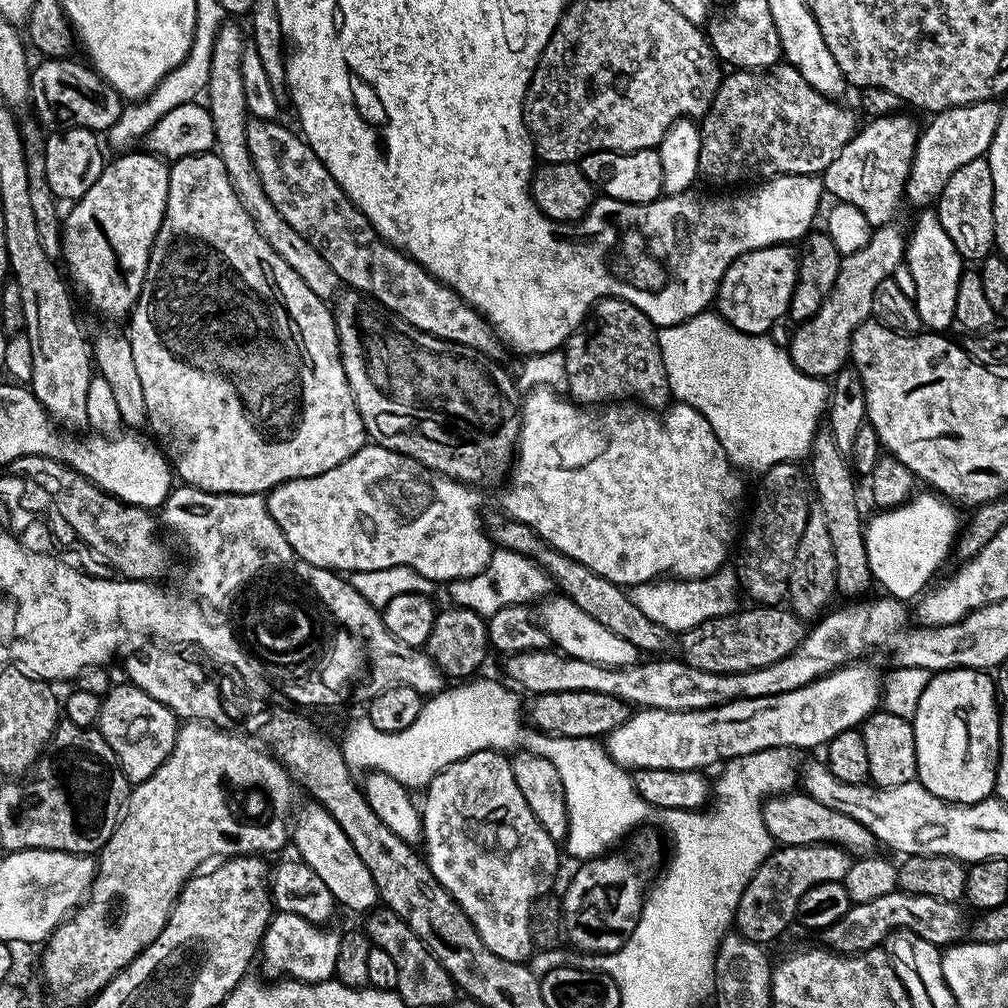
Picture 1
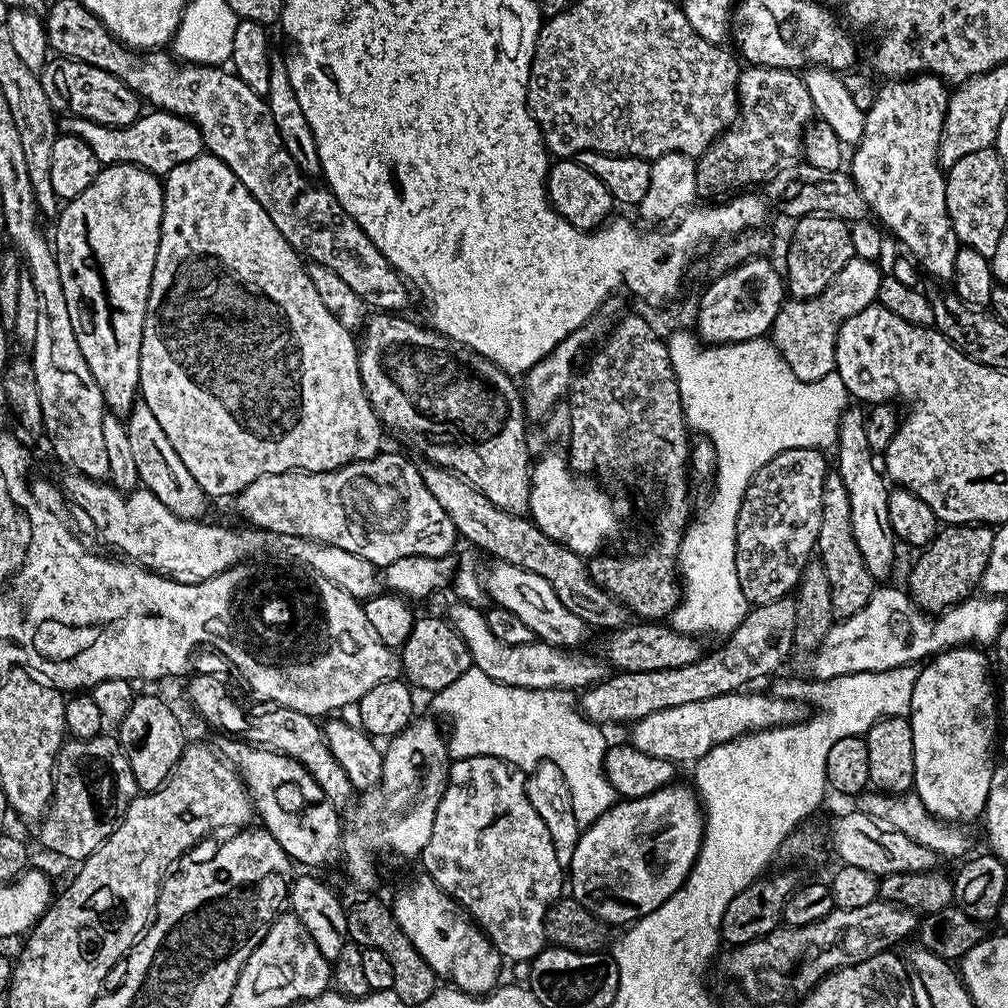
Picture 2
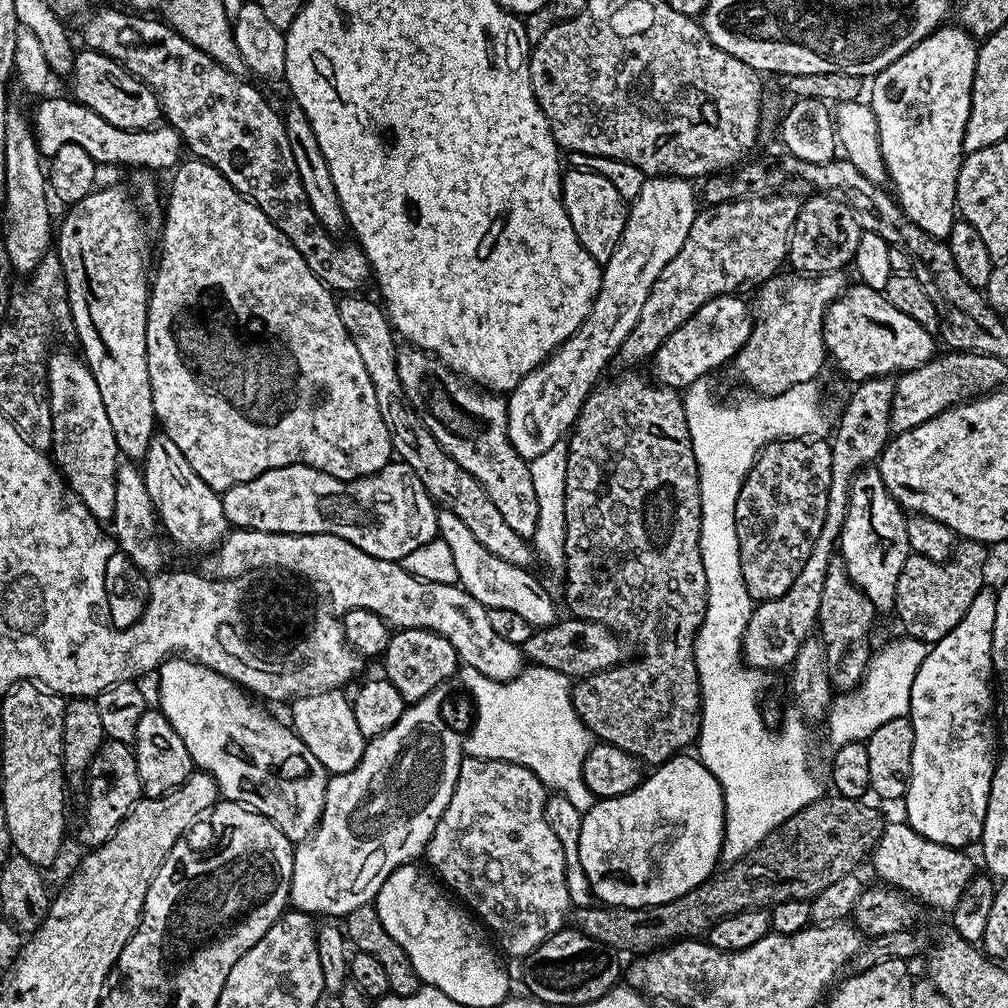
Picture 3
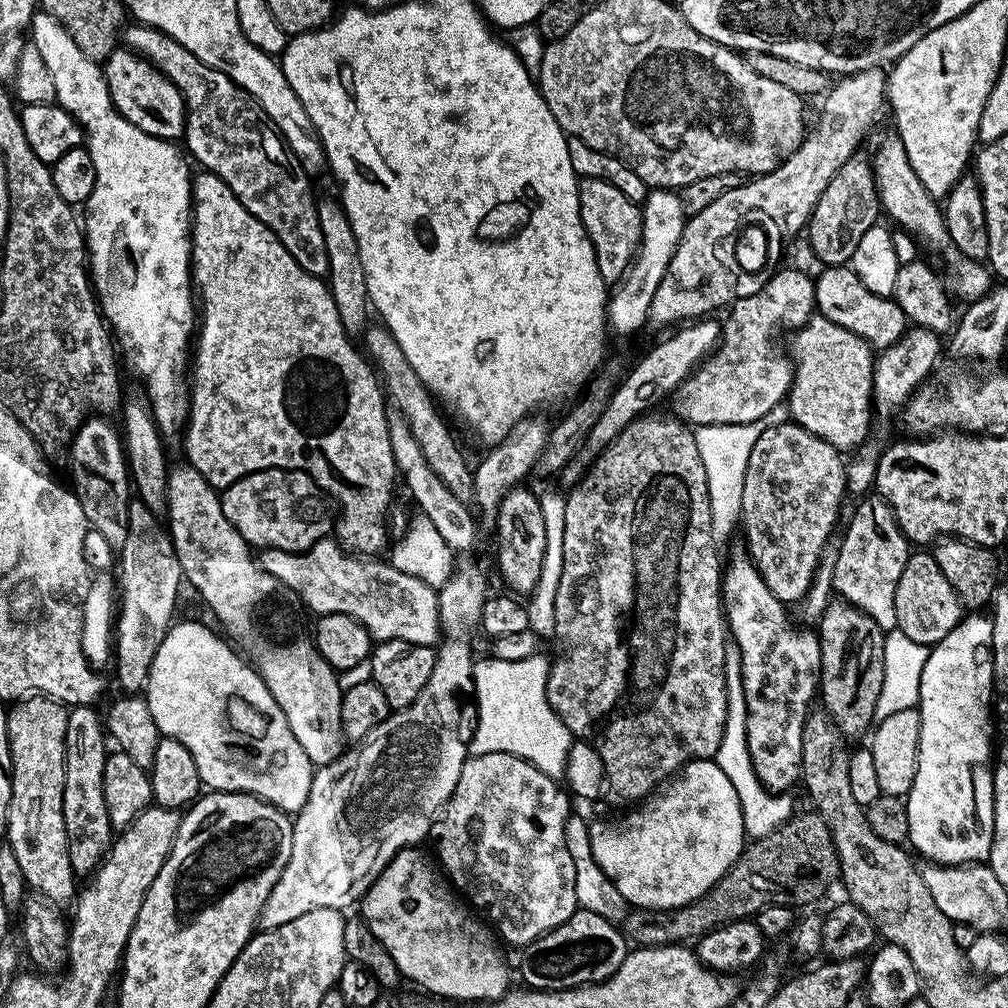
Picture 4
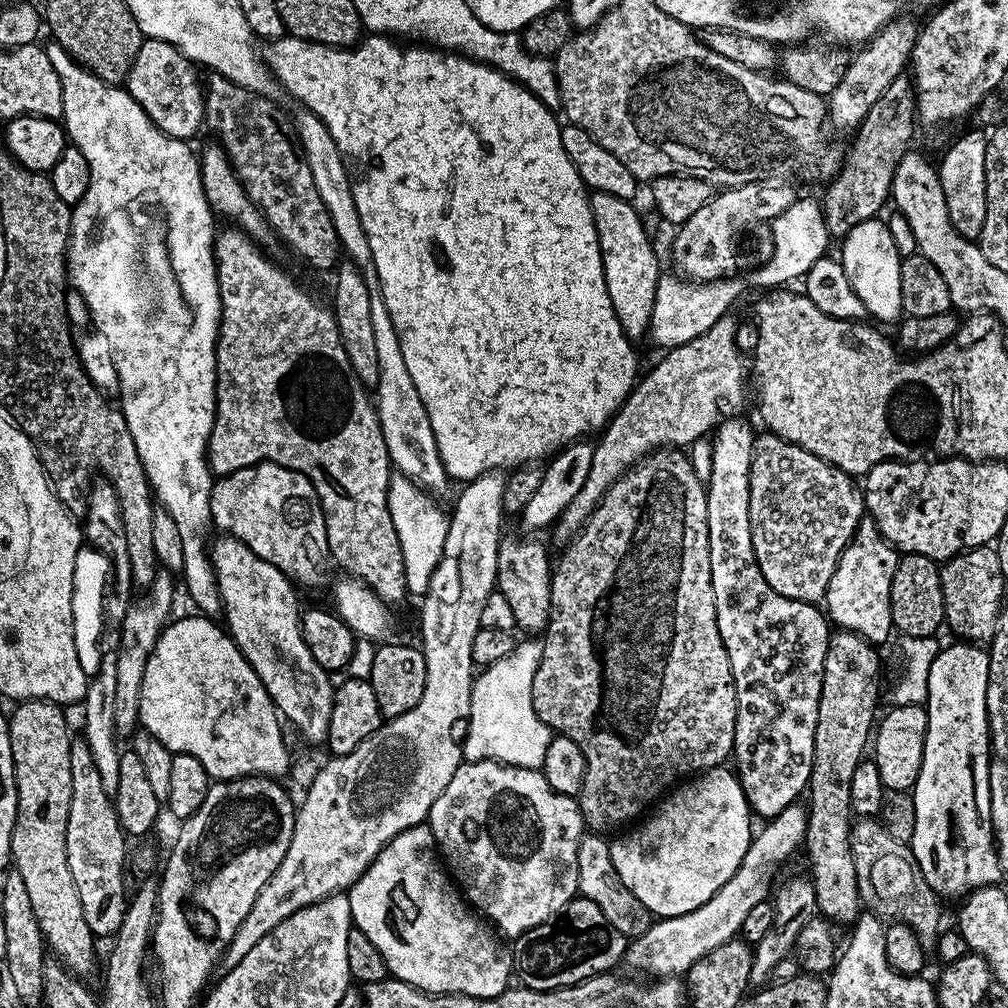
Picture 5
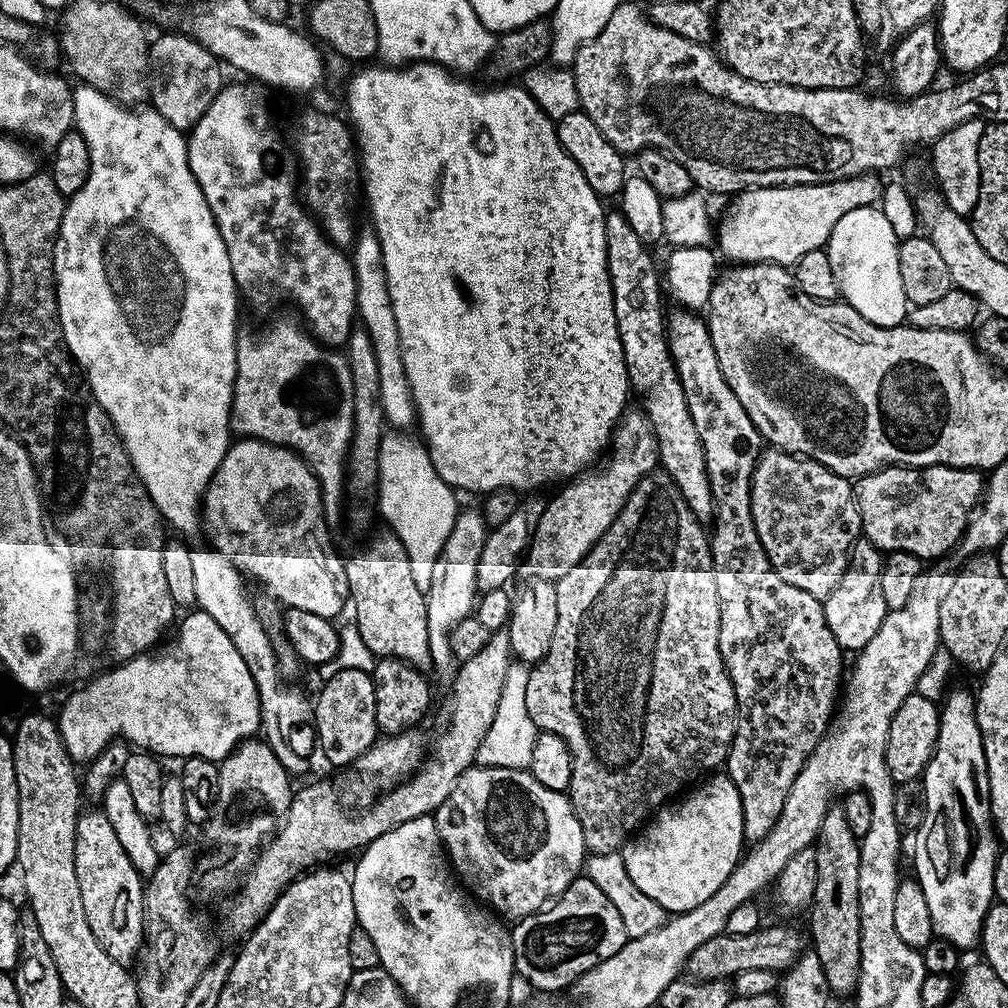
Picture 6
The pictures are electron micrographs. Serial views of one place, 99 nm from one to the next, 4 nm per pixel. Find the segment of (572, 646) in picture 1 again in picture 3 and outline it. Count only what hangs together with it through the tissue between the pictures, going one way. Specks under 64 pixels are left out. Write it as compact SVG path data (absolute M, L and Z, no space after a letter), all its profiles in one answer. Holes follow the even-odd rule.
M443 510L437 511L436 521L438 522L438 536L450 546L454 554L455 569L460 587L464 588L486 609L497 608L498 610L510 610L513 614L519 614L526 618L533 629L546 628L556 623L558 613L556 604L552 601L550 593L544 589L544 584L527 568L519 568L510 562L502 562L495 554L490 554L474 534L455 514Z

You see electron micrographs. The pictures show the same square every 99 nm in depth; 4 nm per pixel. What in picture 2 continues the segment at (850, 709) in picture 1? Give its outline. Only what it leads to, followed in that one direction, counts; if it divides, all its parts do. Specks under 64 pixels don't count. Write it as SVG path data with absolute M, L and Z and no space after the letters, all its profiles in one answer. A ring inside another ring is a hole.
M743 691L730 692L709 700L658 710L631 725L630 743L642 750L642 754L650 754L654 758L695 762L701 760L711 748L747 736L749 732L760 732L763 728L783 728L786 724L798 724L805 719L801 701L790 700L779 694L774 697L744 695Z

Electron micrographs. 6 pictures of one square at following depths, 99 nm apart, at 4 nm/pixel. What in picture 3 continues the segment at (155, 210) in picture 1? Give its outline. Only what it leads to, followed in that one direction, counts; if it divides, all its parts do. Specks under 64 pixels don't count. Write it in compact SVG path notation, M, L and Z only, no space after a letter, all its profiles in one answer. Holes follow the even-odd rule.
M97 187L89 196L82 198L78 203L67 209L68 217L59 221L58 235L54 240L54 248L62 262L64 271L64 284L68 288L68 312L72 316L72 322L76 326L76 334L80 338L80 344L84 347L82 359L87 364L94 382L98 382L98 391L102 394L102 406L106 406L106 414L110 417L110 430L114 430L114 442L118 442L118 450L121 457L132 462L143 461L146 450L150 450L152 437L157 435L158 425L154 414L154 398L150 390L150 370L148 369L148 355L146 354L146 322L148 321L148 297L150 295L150 268L148 272L148 256L144 251L148 248L148 232L144 229L144 220L140 217L141 205L137 203L124 188Z

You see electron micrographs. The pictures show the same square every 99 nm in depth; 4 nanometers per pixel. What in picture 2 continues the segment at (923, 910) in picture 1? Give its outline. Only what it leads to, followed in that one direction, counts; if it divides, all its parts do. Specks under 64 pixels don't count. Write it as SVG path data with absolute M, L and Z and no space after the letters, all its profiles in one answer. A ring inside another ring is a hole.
M877 898L869 905L855 907L854 909L842 909L835 907L826 918L822 918L817 924L790 928L781 926L775 928L770 934L758 938L749 944L741 944L733 947L732 952L724 960L724 968L740 983L740 988L745 997L751 1000L753 1005L760 1004L792 1004L804 999L815 984L820 983L826 976L849 968L858 966L858 962L866 962L866 958L874 958L880 952L895 949L899 940L911 937L918 927L918 916L911 908L903 908L892 904L889 900Z

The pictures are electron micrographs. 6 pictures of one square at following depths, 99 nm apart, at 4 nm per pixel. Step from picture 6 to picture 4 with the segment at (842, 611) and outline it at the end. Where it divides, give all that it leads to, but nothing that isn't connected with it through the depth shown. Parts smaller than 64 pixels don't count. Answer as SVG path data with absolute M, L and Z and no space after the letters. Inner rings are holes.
M869 495L859 502L861 504L857 506L856 513L853 514L852 521L844 532L844 540L839 541L840 553L834 567L832 586L839 599L847 600L858 610L866 613L887 634L896 628L894 590L898 590L898 578L902 578L902 570L910 555L910 541L904 537L903 530L896 524L892 508L886 501L880 499L879 495Z

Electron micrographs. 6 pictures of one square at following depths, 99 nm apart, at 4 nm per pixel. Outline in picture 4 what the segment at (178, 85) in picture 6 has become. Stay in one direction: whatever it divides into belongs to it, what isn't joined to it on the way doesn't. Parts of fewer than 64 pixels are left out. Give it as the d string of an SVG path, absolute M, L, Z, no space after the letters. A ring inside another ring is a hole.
M124 46L117 47L115 52L109 54L102 67L110 98L126 122L134 122L138 130L146 130L146 134L160 140L176 142L183 137L188 111L184 105L184 95L170 78L163 76L149 60Z

